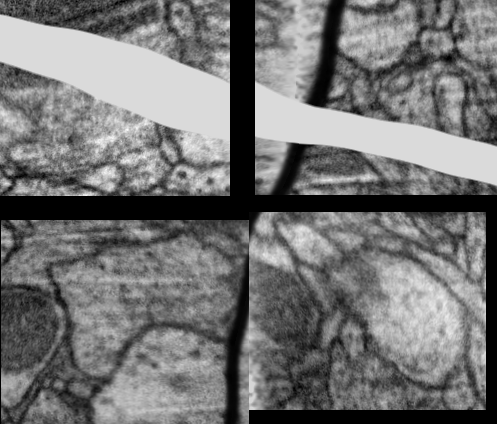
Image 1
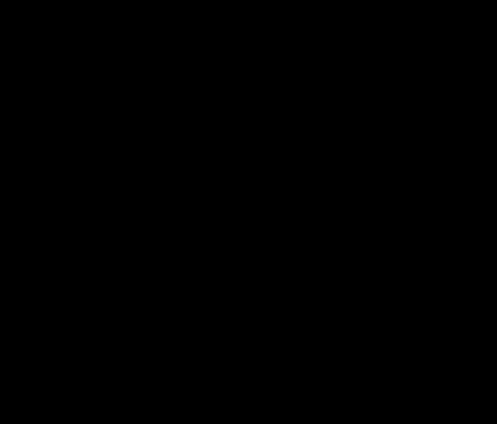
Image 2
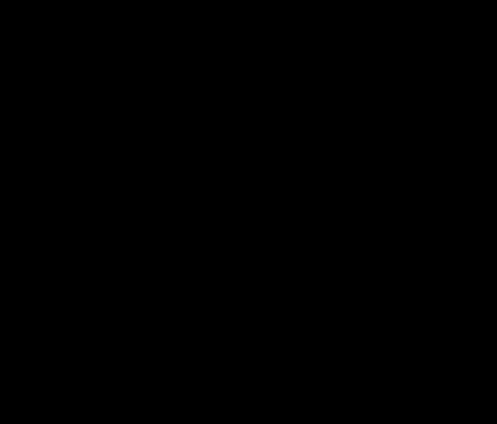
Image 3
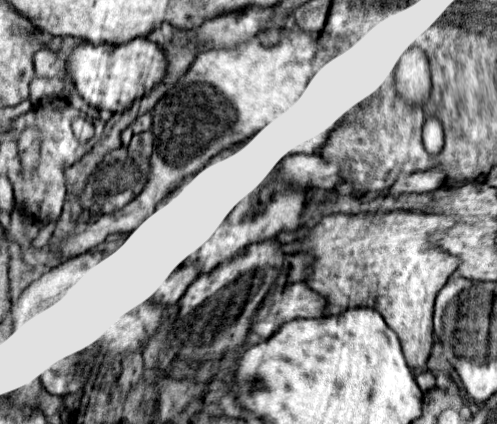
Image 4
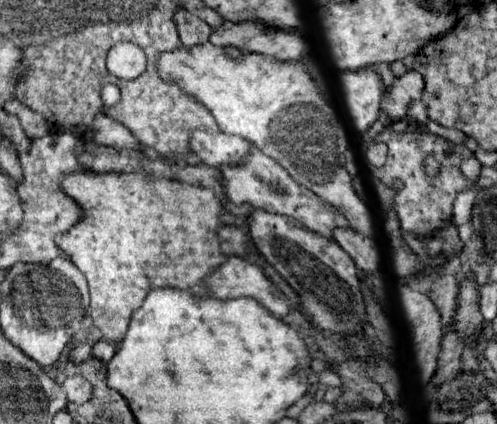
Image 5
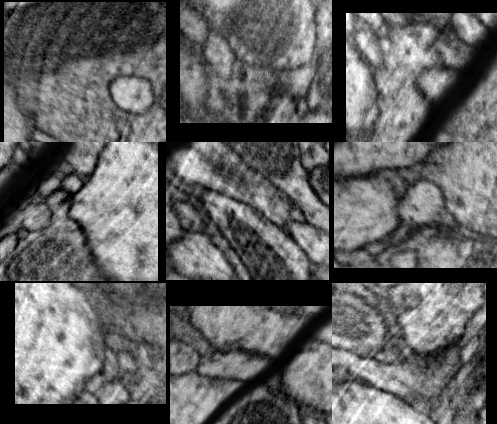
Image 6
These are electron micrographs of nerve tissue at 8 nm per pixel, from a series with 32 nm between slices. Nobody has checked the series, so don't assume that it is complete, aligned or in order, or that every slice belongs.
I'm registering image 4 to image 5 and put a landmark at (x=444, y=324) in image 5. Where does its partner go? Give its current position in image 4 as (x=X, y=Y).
(x=16, y=304)

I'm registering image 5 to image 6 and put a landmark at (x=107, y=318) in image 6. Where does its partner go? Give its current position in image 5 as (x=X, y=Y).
(x=312, y=348)

